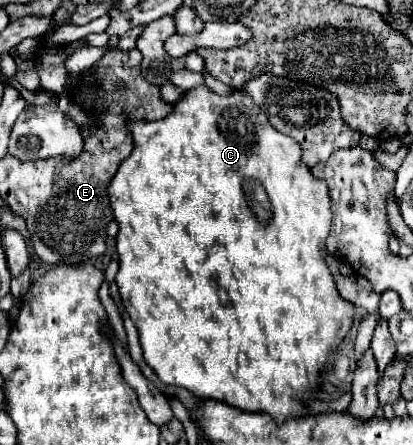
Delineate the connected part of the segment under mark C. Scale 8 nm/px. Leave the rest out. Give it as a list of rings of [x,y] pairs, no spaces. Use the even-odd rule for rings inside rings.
[[[196,86],[174,104],[172,114],[156,122],[134,122],[130,124],[130,134],[134,136],[134,150],[130,158],[120,164],[108,188],[112,210],[120,224],[116,238],[116,248],[120,254],[120,270],[116,274],[118,290],[130,320],[138,328],[146,364],[166,386],[182,386],[198,398],[214,398],[246,412],[270,414],[278,426],[288,418],[312,416],[306,400],[316,400],[326,364],[338,350],[338,344],[342,344],[350,332],[356,314],[356,306],[340,296],[334,276],[326,264],[326,238],[330,234],[332,222],[326,184],[314,178],[310,168],[302,162],[302,150],[298,142],[272,128],[266,114],[242,90],[232,96],[218,96],[206,86]],[[220,290],[230,292],[228,308],[222,308],[220,304]]]

